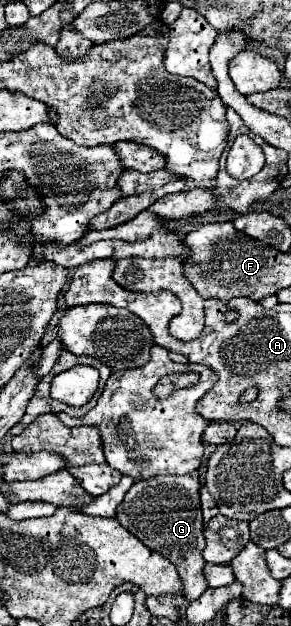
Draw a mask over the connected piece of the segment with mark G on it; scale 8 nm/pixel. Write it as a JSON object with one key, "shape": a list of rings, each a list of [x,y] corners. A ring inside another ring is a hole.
{"shape":[[[199,472],[181,474],[181,476],[155,476],[153,480],[139,480],[125,494],[123,502],[117,508],[117,520],[135,534],[147,548],[163,554],[171,564],[177,566],[177,572],[183,580],[183,594],[189,600],[199,598],[207,590],[203,578],[203,514],[199,508]]]}

